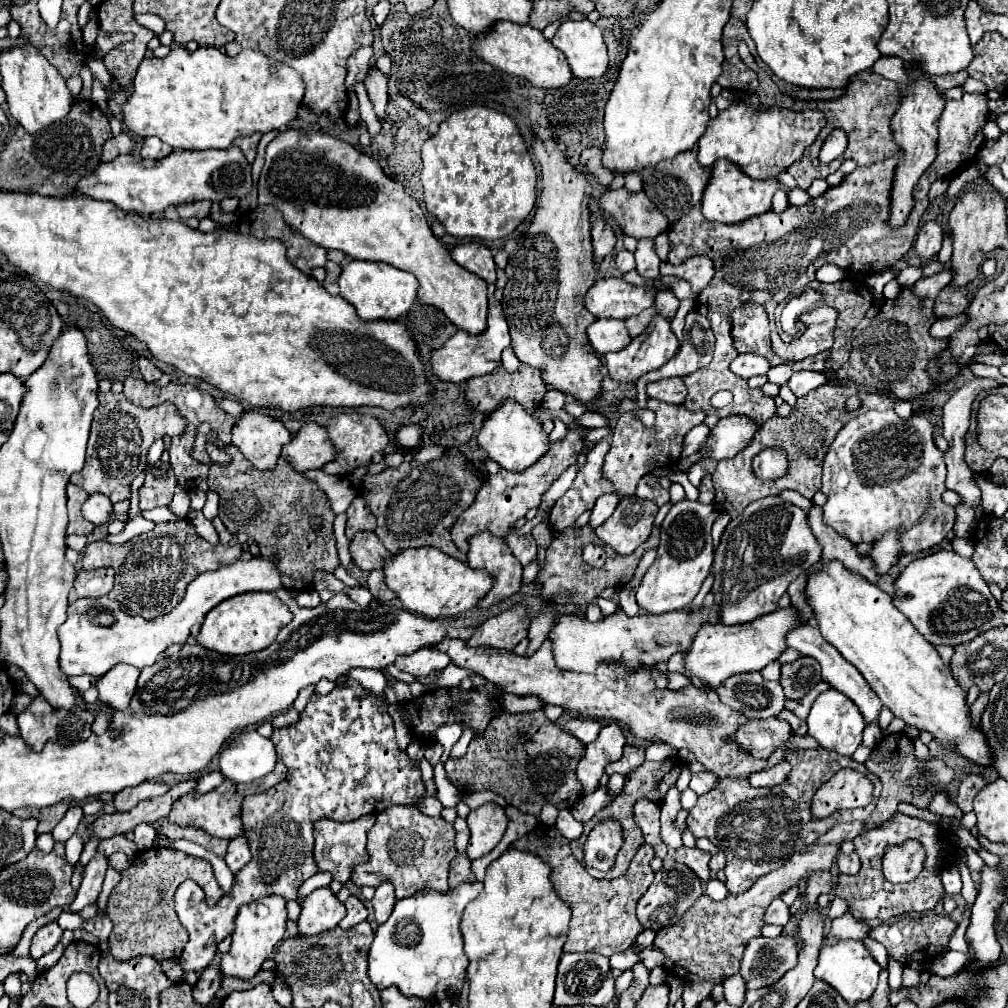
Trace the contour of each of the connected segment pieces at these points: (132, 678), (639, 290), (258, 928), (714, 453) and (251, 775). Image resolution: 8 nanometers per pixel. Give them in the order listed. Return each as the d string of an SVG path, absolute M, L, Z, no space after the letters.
M117 664L103 678L99 678L99 700L111 704L115 710L127 708L131 696L135 694L139 678L139 668L131 664Z
M601 278L589 288L585 296L585 308L595 318L625 320L645 308L651 308L655 300L655 288L633 286L623 278Z
M275 894L265 896L263 900L255 900L243 908L239 908L239 914L235 920L235 930L233 930L231 950L221 956L223 976L251 980L261 970L261 964L273 954L277 942L283 938L285 922L287 922L285 900L281 896L275 896Z
M729 416L721 418L715 428L711 428L705 444L701 446L699 454L701 460L715 460L721 462L725 458L733 458L739 450L743 450L753 434L757 432L757 426L745 418L745 416Z
M241 730L237 738L219 752L219 772L223 778L245 784L263 778L277 762L275 746L257 730Z

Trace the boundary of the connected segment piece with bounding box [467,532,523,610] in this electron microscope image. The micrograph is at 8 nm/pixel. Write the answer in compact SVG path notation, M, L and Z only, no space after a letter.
M487 532L473 536L467 558L471 568L487 570L493 578L491 590L477 602L479 610L489 610L491 606L519 592L523 566L511 556L509 546L501 538L495 538Z

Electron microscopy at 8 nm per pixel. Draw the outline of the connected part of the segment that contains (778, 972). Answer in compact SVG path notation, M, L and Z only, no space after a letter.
M781 934L777 938L753 938L745 946L739 974L747 990L775 984L785 972L795 968L801 944L795 936Z

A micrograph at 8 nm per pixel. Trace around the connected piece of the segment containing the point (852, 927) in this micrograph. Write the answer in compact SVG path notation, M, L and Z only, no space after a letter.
M845 912L841 918L835 918L828 934L823 940L823 946L837 944L837 940L861 940L869 937L871 927L862 921L855 920L849 912Z

